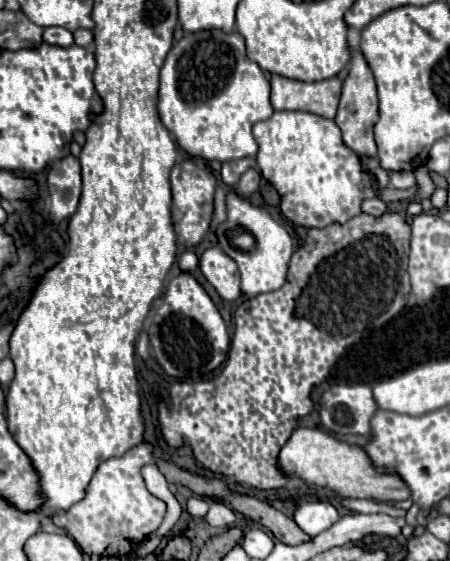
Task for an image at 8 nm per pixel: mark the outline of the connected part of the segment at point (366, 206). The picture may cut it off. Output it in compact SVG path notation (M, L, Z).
M374 197L374 199L368 199L368 201L364 201L362 203L362 211L364 213L370 213L370 215L374 215L374 217L380 217L380 215L384 215L386 213L386 203L382 201L382 199L378 199L378 197Z

